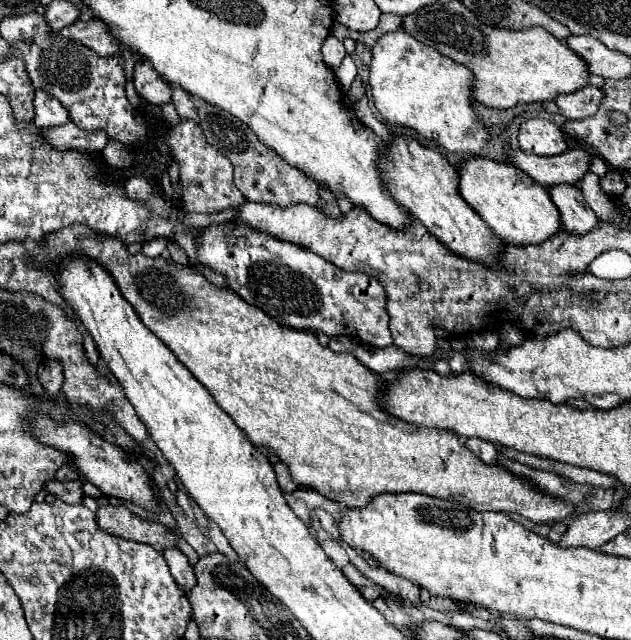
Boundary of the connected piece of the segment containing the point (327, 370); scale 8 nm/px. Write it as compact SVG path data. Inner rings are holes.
M72 224L72 228L62 228L48 236L42 252L32 262L38 266L52 264L76 252L96 260L112 274L122 296L132 304L144 326L176 354L192 376L214 396L220 408L244 430L252 444L268 446L280 456L290 468L292 480L300 486L308 486L348 508L364 508L372 496L388 492L420 492L466 504L476 512L518 512L538 526L566 522L566 518L574 516L576 506L572 502L536 492L532 484L512 476L512 472L498 464L484 464L460 442L456 432L432 430L398 420L380 404L386 382L360 364L352 352L336 354L322 346L312 332L284 328L260 308L244 302L230 288L216 288L192 266L182 266L160 256L148 258L142 252L130 256L120 240L96 234L82 224ZM164 306L180 308L168 312Z

